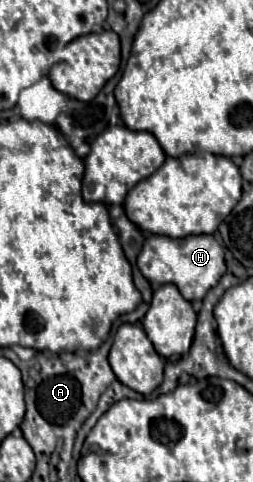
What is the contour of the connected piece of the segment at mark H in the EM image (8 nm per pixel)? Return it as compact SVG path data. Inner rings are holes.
M149 235L137 257L137 267L151 283L173 283L187 301L203 299L225 273L223 249L213 235L187 235L181 239L165 235Z

